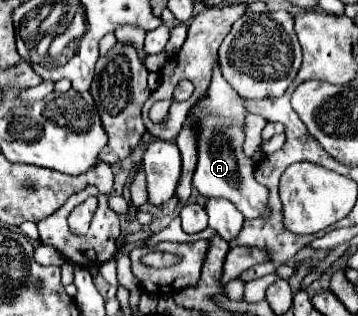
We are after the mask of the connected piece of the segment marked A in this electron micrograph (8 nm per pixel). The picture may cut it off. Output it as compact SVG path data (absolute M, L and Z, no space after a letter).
M219 66L213 72L213 82L209 92L197 106L190 109L197 130L197 168L193 174L193 186L205 198L227 198L245 218L265 216L267 210L267 188L257 184L253 178L255 162L243 154L245 140L245 98L241 98L221 76Z

